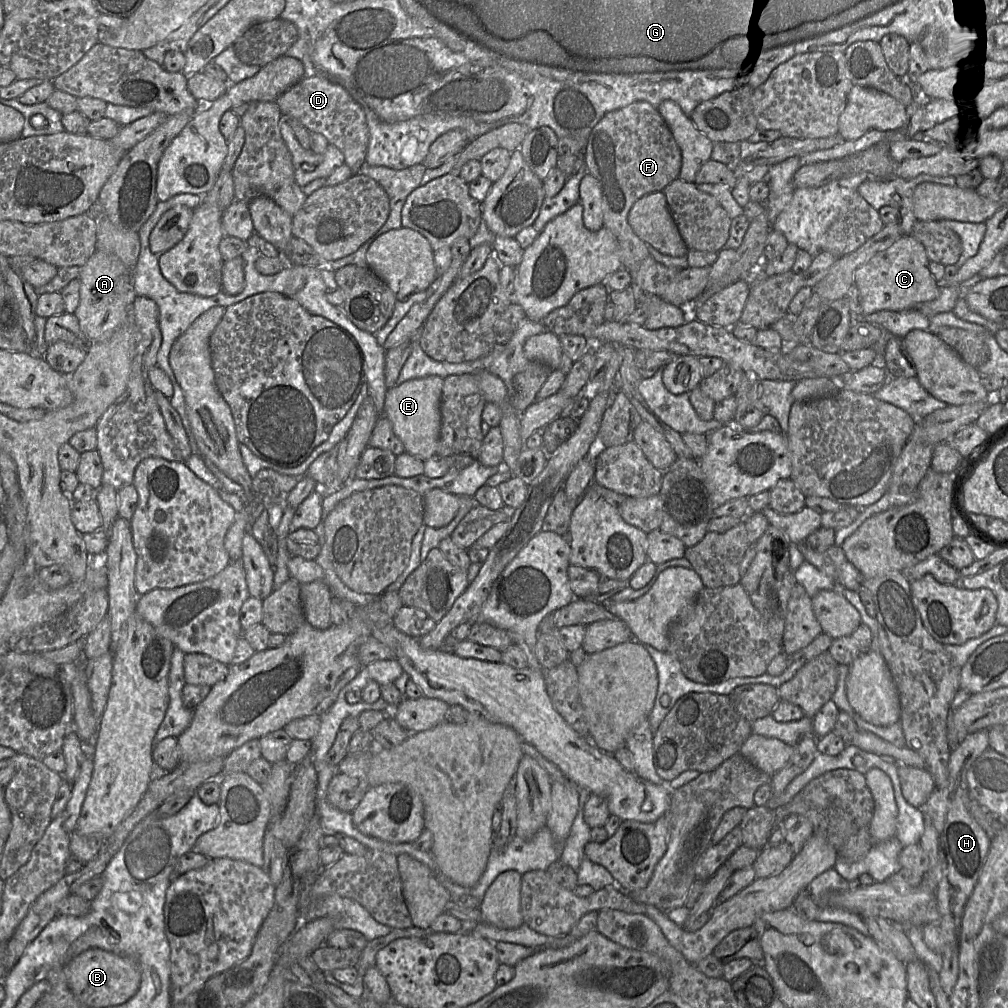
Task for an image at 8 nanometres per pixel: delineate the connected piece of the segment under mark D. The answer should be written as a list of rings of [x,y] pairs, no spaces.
[[[322,73],[306,74],[275,102],[283,117],[295,118],[310,132],[322,134],[343,153],[353,175],[359,173],[369,142],[368,127],[363,108],[342,85]]]

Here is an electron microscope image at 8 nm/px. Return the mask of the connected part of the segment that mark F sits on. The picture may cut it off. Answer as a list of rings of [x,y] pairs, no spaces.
[[[636,101],[606,113],[599,120],[588,136],[584,158],[587,171],[597,180],[601,191],[603,226],[617,239],[622,267],[636,271],[650,253],[630,227],[628,213],[642,196],[662,191],[678,178],[681,150],[657,109],[649,102]]]

